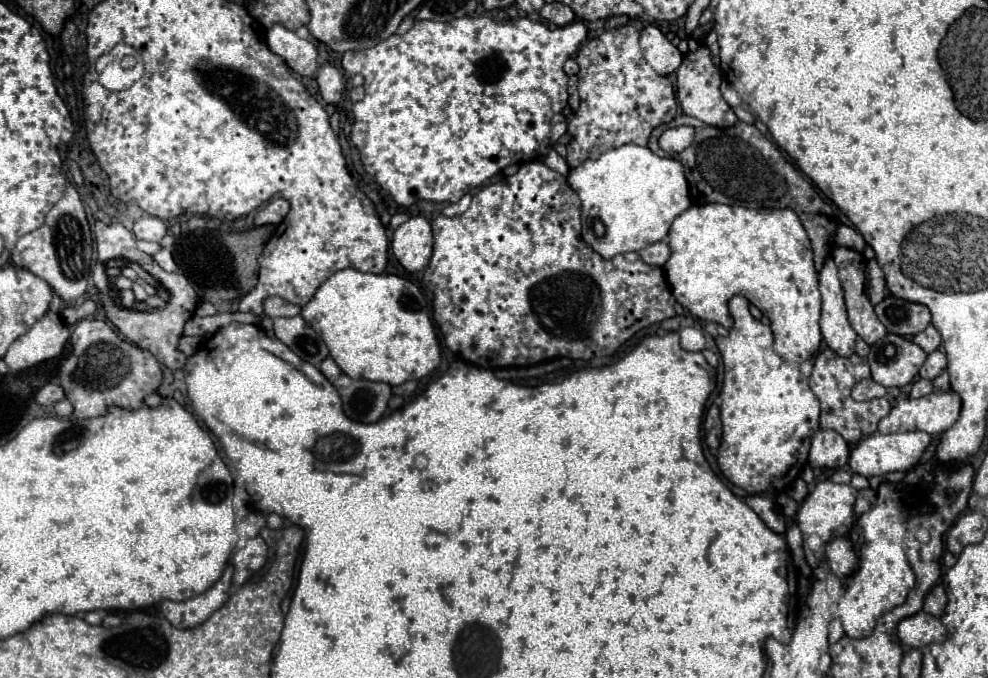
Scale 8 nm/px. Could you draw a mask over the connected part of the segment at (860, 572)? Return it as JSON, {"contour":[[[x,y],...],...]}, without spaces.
{"contour":[[[890,540],[866,542],[860,548],[858,562],[872,562],[872,564],[858,564],[854,574],[844,580],[844,590],[842,590],[840,602],[837,603],[837,613],[842,628],[845,635],[850,638],[866,638],[868,634],[872,634],[876,620],[888,610],[904,604],[908,592],[916,582],[916,576],[910,564],[900,564],[908,560],[902,544],[898,542],[890,542]]]}

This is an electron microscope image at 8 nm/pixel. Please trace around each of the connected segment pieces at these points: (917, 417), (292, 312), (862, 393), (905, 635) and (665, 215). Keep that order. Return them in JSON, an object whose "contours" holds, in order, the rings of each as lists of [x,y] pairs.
{"contours":[[[[956,392],[928,394],[922,398],[902,398],[893,404],[890,414],[878,424],[880,434],[926,430],[928,434],[942,434],[960,416],[962,400]]],[[[270,296],[270,298],[264,300],[264,314],[270,316],[272,320],[280,318],[280,316],[298,316],[300,314],[300,306],[290,304],[280,296]]],[[[860,380],[854,388],[852,388],[852,398],[862,402],[862,400],[872,400],[872,398],[886,398],[890,394],[890,398],[898,396],[900,390],[898,388],[886,388],[880,386],[874,380]]],[[[918,612],[898,624],[898,638],[906,646],[922,650],[932,642],[944,642],[948,638],[948,632],[936,616]]],[[[624,144],[598,160],[586,160],[570,170],[568,182],[582,200],[582,238],[604,260],[664,240],[674,218],[690,208],[682,164],[674,158],[660,158],[646,146]]]]}

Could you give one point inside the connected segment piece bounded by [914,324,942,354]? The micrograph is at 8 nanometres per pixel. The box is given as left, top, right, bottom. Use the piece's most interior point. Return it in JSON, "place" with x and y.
{"place":[929,340]}

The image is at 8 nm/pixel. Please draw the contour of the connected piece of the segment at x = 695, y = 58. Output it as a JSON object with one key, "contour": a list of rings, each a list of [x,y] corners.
{"contour":[[[700,46],[696,52],[686,52],[682,66],[676,72],[676,96],[678,96],[682,112],[706,122],[708,126],[716,126],[716,128],[734,126],[738,118],[732,112],[732,108],[726,104],[726,100],[722,98],[720,82],[722,82],[720,70],[712,64],[710,50],[706,46]]]}

